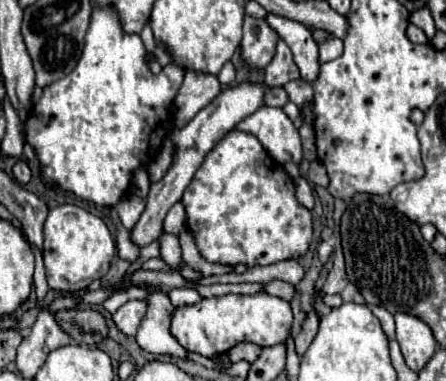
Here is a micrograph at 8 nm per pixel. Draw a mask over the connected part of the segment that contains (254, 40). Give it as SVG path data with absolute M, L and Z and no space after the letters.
M246 16L244 18L244 38L242 38L242 58L252 68L266 68L276 52L278 34L266 24L266 20Z

